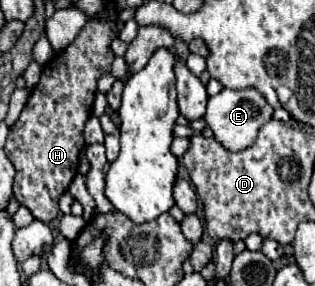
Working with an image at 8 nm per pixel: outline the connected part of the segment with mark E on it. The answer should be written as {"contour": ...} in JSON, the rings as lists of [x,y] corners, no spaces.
{"contour":[[[245,88],[245,90],[221,90],[215,96],[209,96],[207,102],[207,112],[205,112],[205,122],[213,130],[215,140],[229,152],[239,152],[249,148],[255,138],[257,130],[269,122],[273,116],[273,108],[267,104],[267,100],[255,90],[255,88]]]}

